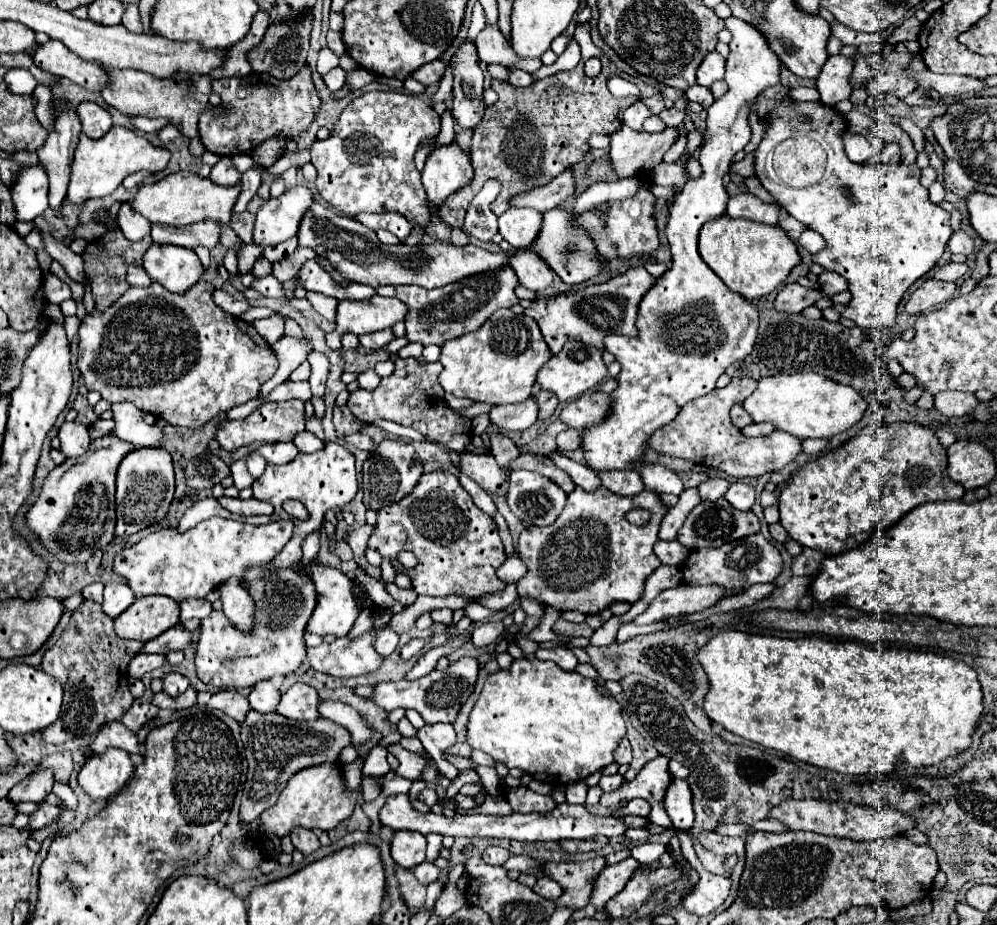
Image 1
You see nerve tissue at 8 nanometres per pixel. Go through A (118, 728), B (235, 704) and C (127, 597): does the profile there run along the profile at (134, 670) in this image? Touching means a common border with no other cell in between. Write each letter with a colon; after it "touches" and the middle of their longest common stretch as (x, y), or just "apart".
A: apart
B: apart
C: apart

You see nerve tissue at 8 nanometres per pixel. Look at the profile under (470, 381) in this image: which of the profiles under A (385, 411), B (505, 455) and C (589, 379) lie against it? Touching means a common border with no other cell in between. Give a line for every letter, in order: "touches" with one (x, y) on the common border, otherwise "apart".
A: touches (439, 375)
B: apart
C: touches (540, 368)

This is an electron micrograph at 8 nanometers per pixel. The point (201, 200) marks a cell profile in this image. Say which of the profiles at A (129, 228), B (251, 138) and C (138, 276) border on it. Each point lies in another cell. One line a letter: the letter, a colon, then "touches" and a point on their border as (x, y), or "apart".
A: touches (138, 213)
B: apart
C: apart

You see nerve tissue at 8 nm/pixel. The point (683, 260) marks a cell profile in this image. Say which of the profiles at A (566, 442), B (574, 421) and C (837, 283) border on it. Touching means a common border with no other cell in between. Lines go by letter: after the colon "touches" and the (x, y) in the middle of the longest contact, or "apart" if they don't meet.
A: touches (580, 439)
B: touches (603, 417)
C: apart

